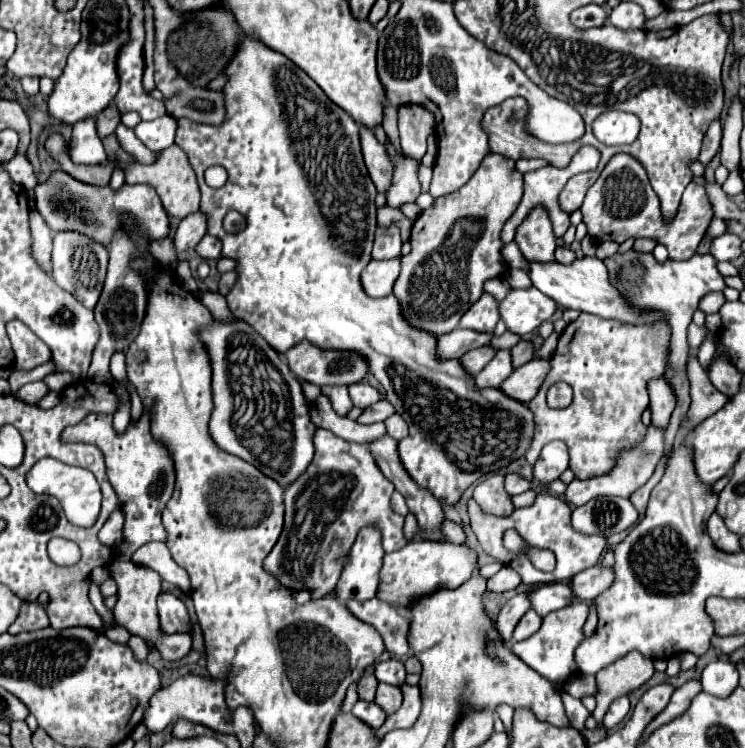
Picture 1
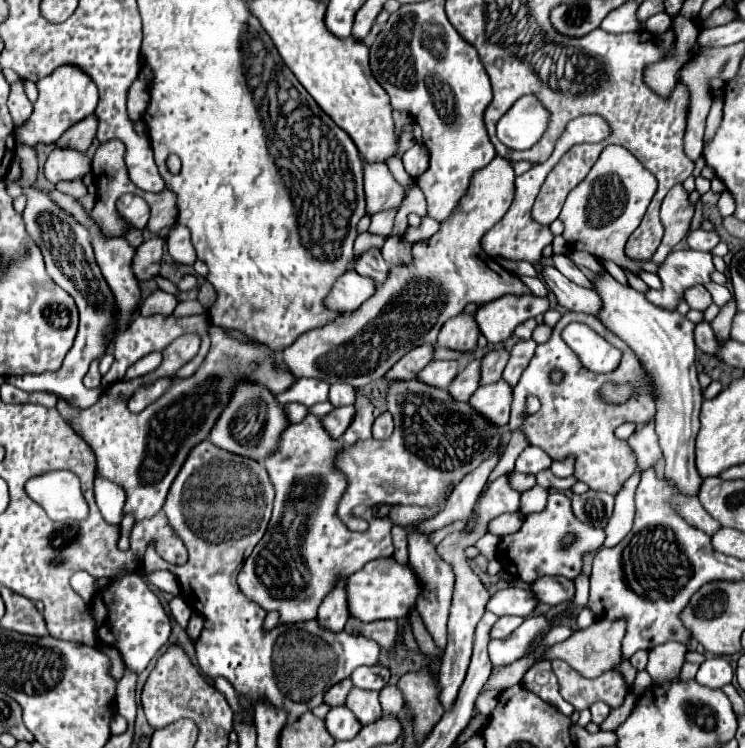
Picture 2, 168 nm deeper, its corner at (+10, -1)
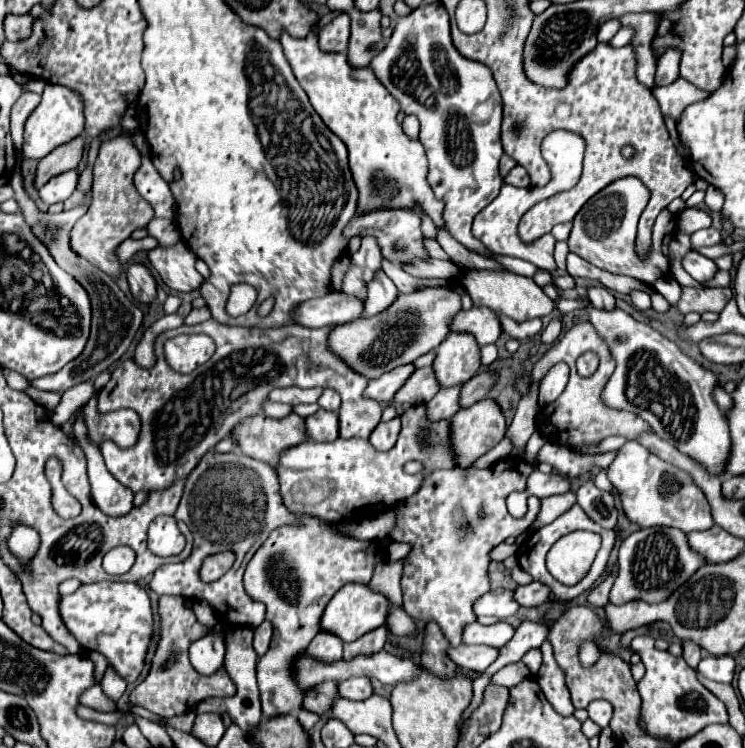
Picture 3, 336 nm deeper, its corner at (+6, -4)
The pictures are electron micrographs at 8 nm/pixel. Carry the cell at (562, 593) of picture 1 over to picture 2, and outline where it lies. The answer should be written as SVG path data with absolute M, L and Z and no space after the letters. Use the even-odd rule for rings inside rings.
M506 587L496 591L488 605L486 611L496 613L498 617L502 615L518 615L518 617L528 617L532 613L532 609L538 603L534 603L534 595L530 595L528 587Z

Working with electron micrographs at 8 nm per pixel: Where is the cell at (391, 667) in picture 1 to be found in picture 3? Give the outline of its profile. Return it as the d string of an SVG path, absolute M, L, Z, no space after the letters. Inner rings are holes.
M348 678L340 682L340 696L350 700L364 700L374 694L374 688L368 678Z

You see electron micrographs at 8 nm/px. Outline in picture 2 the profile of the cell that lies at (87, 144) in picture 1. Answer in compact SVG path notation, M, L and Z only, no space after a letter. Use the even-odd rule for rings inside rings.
M54 149L44 165L44 175L50 183L82 179L90 171L90 159L78 151L58 151Z

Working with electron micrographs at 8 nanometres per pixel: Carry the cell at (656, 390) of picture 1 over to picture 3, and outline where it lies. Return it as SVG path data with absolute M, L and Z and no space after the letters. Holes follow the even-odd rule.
M626 442L618 450L614 462L608 466L606 474L612 486L620 492L620 502L626 516L640 528L674 526L686 532L694 532L708 530L710 524L714 524L710 516L710 506L700 488L694 486L692 478L676 466L660 460L656 454L652 454L638 442Z

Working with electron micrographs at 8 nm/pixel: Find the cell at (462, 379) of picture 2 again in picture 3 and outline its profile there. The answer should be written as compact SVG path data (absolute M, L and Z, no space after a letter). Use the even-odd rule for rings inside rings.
M450 386L446 390L440 390L426 406L428 406L428 416L430 420L442 420L442 418L452 418L462 406L458 406L458 394L462 386Z

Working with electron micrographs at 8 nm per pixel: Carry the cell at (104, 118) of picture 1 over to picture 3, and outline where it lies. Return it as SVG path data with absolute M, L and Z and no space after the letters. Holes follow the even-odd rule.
M84 136L74 138L70 142L66 142L64 146L54 148L46 158L40 160L38 164L38 172L36 172L36 186L40 188L42 184L46 184L54 174L62 174L66 170L72 170L80 164L82 160L82 152L84 152Z

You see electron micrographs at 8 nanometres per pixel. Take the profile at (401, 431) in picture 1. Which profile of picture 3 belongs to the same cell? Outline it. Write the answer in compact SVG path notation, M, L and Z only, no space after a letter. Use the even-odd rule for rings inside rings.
M398 416L392 418L390 422L380 422L374 428L374 432L370 434L370 444L376 450L390 450L396 444L398 432L400 432L400 418Z

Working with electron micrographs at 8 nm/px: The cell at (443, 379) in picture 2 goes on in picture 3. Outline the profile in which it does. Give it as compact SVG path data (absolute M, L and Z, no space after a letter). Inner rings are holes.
M426 366L426 368L416 368L416 372L410 376L410 380L398 390L396 394L396 402L406 402L406 404L422 404L422 402L430 402L430 398L434 398L434 394L438 394L438 380L434 378L434 368Z

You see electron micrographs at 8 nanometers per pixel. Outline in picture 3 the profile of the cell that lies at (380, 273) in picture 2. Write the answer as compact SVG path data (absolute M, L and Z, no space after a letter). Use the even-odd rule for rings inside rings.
M378 270L378 274L370 282L370 286L366 286L366 288L368 288L368 296L366 296L366 308L362 314L364 318L386 310L398 296L394 282L384 274L384 270Z

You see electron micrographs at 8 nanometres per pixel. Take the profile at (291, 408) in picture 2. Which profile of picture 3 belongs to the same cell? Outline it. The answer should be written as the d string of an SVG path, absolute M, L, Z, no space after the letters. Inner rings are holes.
M266 402L264 404L264 414L268 414L270 418L282 420L286 416L292 414L292 406L290 404L276 404L276 402Z

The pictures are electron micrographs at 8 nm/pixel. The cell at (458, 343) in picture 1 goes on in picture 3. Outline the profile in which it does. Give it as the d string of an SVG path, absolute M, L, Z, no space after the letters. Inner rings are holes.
M406 364L406 366L398 366L398 370L390 370L382 374L376 380L370 380L364 396L374 398L378 402L392 402L394 394L400 390L400 386L406 384L406 378L410 378L414 370L416 370L414 364Z

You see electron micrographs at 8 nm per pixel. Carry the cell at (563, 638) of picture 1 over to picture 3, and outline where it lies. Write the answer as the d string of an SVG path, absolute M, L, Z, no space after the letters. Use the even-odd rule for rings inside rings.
M458 646L448 648L448 654L458 666L484 672L498 658L500 650L494 650L492 646Z

